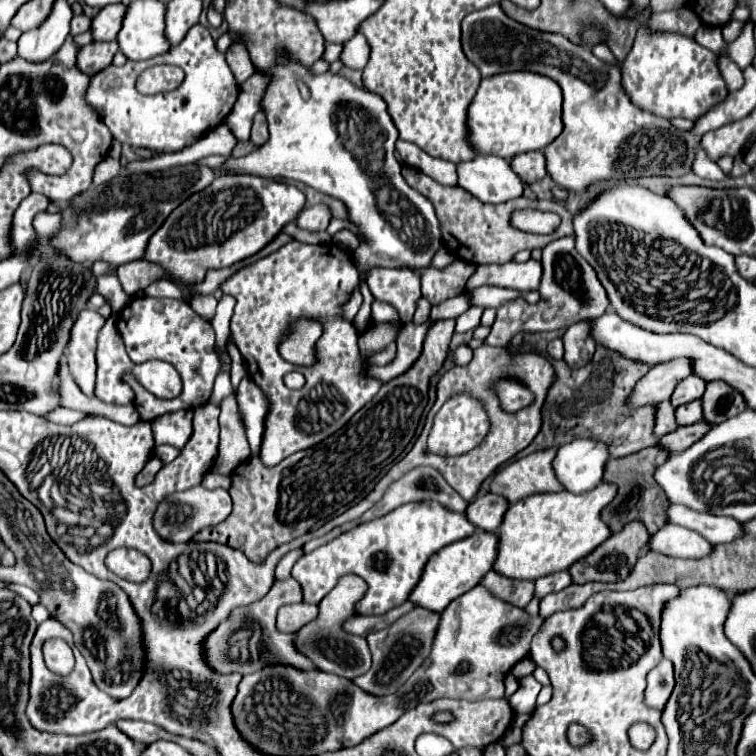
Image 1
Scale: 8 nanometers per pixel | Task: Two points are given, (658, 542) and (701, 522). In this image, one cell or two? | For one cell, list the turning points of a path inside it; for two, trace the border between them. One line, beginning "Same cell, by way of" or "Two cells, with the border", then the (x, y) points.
Two cells, with the border (670, 522), (694, 529), (705, 537), (707, 541), (713, 542), (714, 545)

